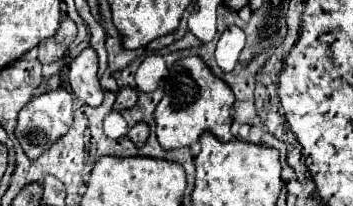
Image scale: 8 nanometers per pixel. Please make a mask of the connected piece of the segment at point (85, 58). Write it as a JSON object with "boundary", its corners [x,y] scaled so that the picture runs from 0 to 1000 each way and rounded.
{"boundary":[[[241,233],[195,320],[195,417],[207,456],[252,515],[292,495],[292,427],[275,379],[275,252]]]}

